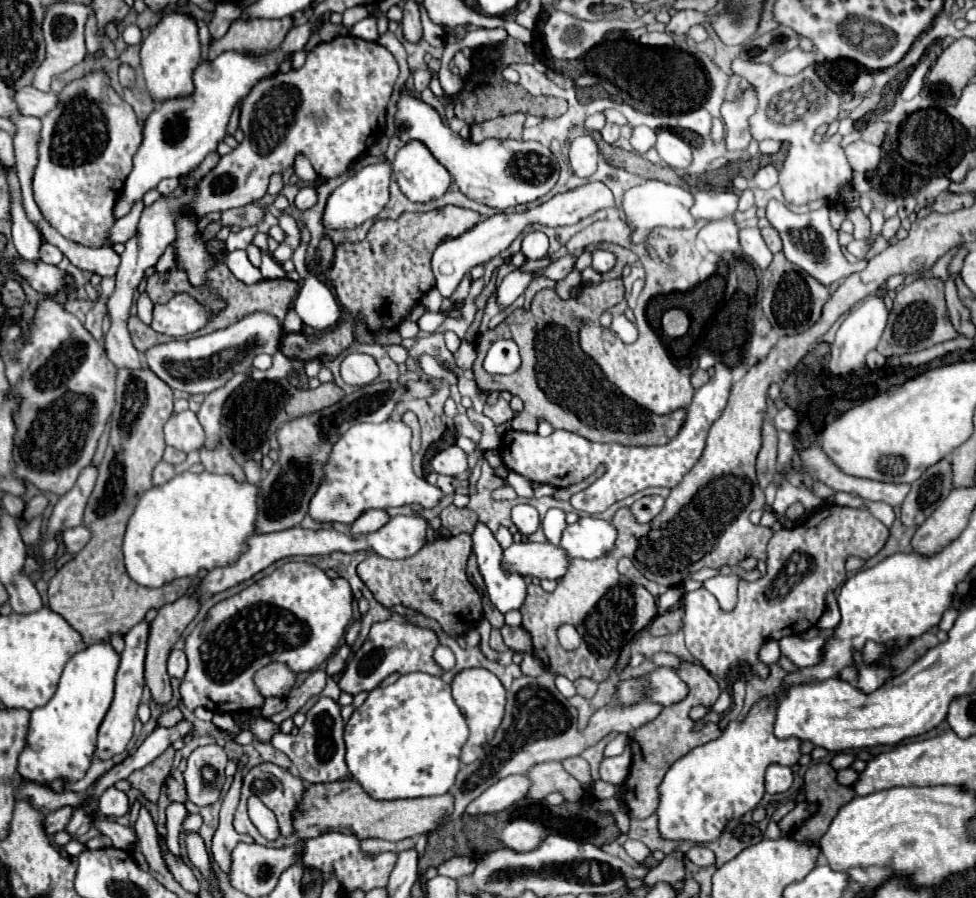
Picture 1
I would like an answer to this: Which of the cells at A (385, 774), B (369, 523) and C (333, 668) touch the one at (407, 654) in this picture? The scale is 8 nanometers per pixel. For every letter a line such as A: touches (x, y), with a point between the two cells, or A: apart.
A: touches (423, 672)
B: apart
C: touches (345, 665)

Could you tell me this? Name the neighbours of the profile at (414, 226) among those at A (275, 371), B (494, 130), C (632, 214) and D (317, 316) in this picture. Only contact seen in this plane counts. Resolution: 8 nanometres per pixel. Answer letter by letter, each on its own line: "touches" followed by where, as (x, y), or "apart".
A: touches (284, 354)
B: apart
C: apart
D: touches (338, 303)

